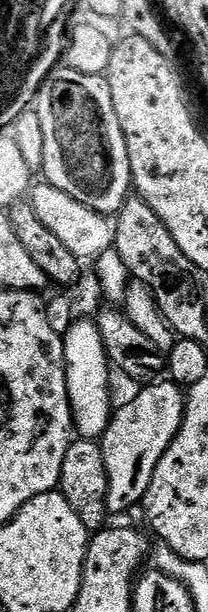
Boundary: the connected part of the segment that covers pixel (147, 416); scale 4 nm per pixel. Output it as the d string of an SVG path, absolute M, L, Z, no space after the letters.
M157 379L138 389L141 390L118 413L116 410L110 416L105 436L99 441L109 484L105 507L110 514L125 513L144 502L155 467L168 451L185 418L186 394L174 381Z

